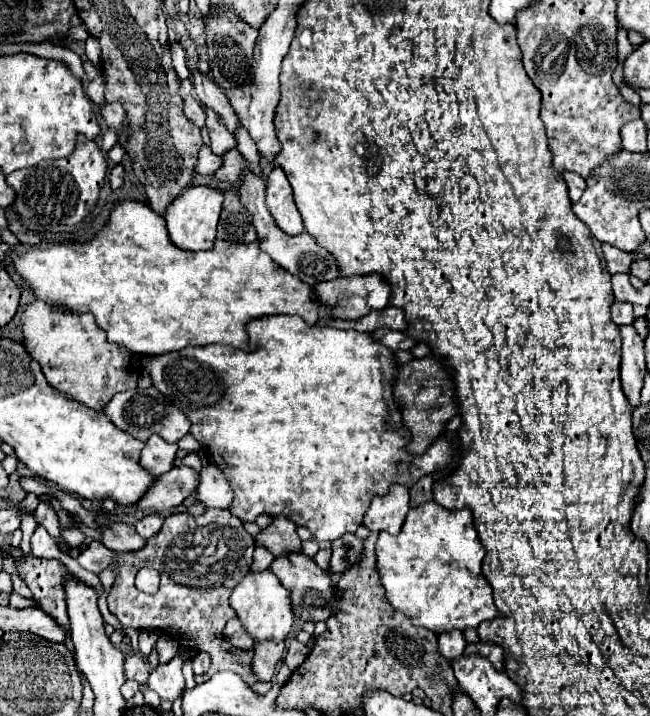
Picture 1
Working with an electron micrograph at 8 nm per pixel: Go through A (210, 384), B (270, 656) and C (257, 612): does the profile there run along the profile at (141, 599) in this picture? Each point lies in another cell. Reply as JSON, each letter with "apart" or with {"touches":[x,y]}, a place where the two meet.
{"A":{"touches":[234,515]},"B":{"touches":[250,666]},"C":{"touches":[232,591]}}

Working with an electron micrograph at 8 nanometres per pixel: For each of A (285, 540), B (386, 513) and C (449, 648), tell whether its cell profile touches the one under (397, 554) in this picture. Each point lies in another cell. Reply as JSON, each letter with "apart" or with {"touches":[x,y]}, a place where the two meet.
{"A":"apart","B":{"touches":[401,526]},"C":{"touches":[450,631]}}

